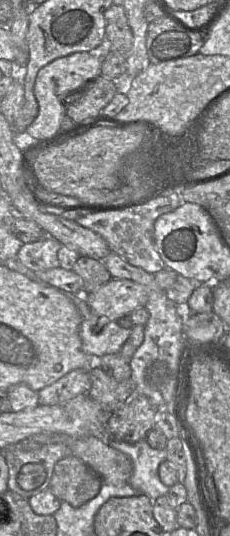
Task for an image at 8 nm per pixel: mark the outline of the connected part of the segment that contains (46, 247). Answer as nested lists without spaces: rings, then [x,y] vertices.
[[[46,235],[41,240],[23,244],[17,258],[34,272],[57,268],[59,267],[57,254],[61,245],[56,239]]]

